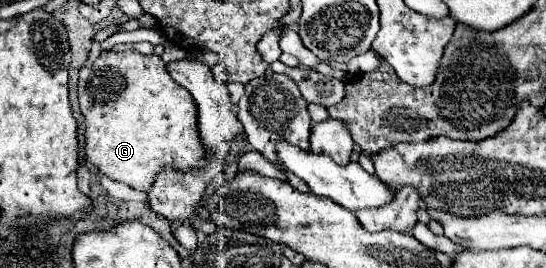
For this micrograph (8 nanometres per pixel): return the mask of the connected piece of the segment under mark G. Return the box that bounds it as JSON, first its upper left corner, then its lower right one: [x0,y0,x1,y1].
[79,50,209,192]

